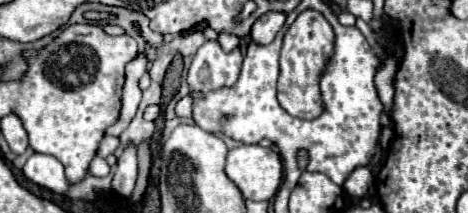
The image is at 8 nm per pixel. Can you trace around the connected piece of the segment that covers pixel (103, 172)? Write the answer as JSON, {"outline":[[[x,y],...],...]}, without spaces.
{"outline":[[[95,156],[93,162],[91,162],[91,166],[89,166],[89,172],[95,174],[95,176],[107,176],[111,172],[111,168],[109,168],[109,164],[107,164],[105,158]]]}

